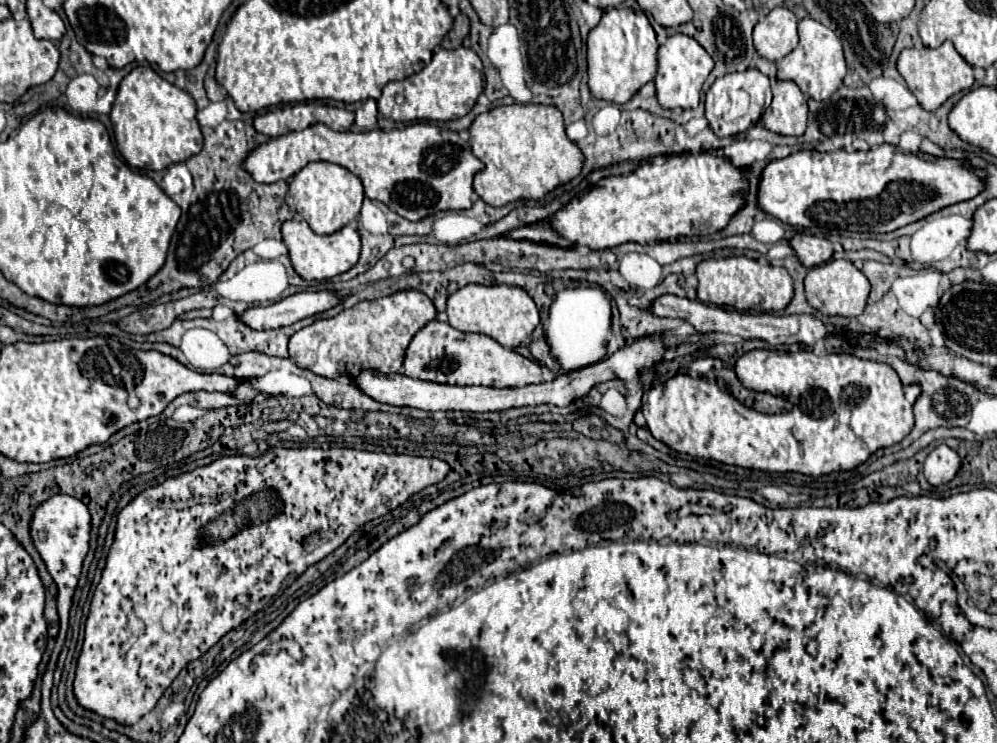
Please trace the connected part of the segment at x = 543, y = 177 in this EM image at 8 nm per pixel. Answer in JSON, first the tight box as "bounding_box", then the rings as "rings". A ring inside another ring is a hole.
{"bounding_box":[469,106,585,206],"rings":[[[497,106],[477,116],[469,134],[473,154],[485,164],[485,170],[475,176],[475,192],[491,206],[505,206],[517,200],[543,200],[557,186],[577,178],[585,164],[583,152],[565,134],[561,112],[553,106]]]}

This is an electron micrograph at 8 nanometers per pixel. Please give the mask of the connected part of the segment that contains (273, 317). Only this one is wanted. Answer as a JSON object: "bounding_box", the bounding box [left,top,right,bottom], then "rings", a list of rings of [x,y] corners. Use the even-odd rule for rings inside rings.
{"bounding_box":[239,292,339,330],"rings":[[[299,292],[287,296],[271,306],[255,306],[247,308],[239,314],[239,320],[253,330],[269,330],[269,328],[283,328],[301,318],[313,316],[317,312],[325,312],[335,306],[339,298],[335,292]]]}

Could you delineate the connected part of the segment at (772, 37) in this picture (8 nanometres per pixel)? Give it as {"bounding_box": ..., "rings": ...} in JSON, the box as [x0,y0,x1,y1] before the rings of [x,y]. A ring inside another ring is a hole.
{"bounding_box":[753,8,799,60],"rings":[[[773,8],[763,22],[753,30],[753,42],[757,52],[767,60],[785,58],[799,42],[797,18],[789,8]]]}

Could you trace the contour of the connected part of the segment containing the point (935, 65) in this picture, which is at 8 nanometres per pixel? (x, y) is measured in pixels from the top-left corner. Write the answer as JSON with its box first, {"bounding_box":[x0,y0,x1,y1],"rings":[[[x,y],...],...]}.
{"bounding_box":[897,42,973,112],"rings":[[[943,42],[939,48],[909,48],[903,50],[897,58],[897,70],[905,78],[909,90],[917,98],[919,106],[923,106],[927,112],[937,110],[941,104],[945,104],[953,94],[961,90],[969,90],[973,86],[973,68],[959,56],[959,52],[953,48],[951,42]]]}

